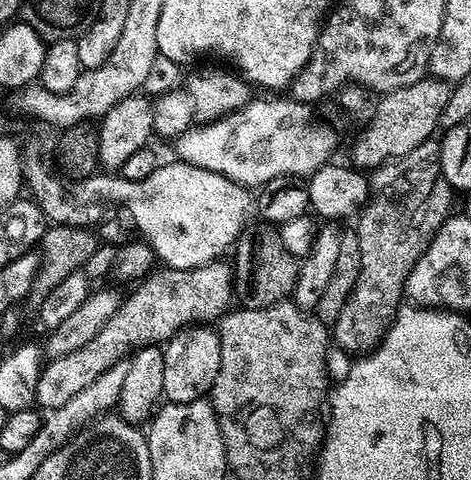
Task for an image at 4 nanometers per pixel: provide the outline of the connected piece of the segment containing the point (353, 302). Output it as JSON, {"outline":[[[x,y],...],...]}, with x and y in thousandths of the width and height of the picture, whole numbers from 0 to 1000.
{"outline":[[[913,288],[896,302],[887,302],[887,310],[870,310],[870,319],[862,319],[849,331],[817,340],[788,367],[786,398],[786,413],[762,442],[764,458],[752,467],[760,519],[769,527],[769,560],[760,560],[760,585],[752,585],[752,602],[735,635],[726,635],[726,652],[718,652],[713,671],[701,681],[701,698],[711,721],[739,733],[747,744],[779,742],[811,713],[854,638],[858,590],[866,581],[870,560],[909,517],[909,504],[962,438],[964,392],[951,383],[934,356],[932,296],[924,288]]]}

